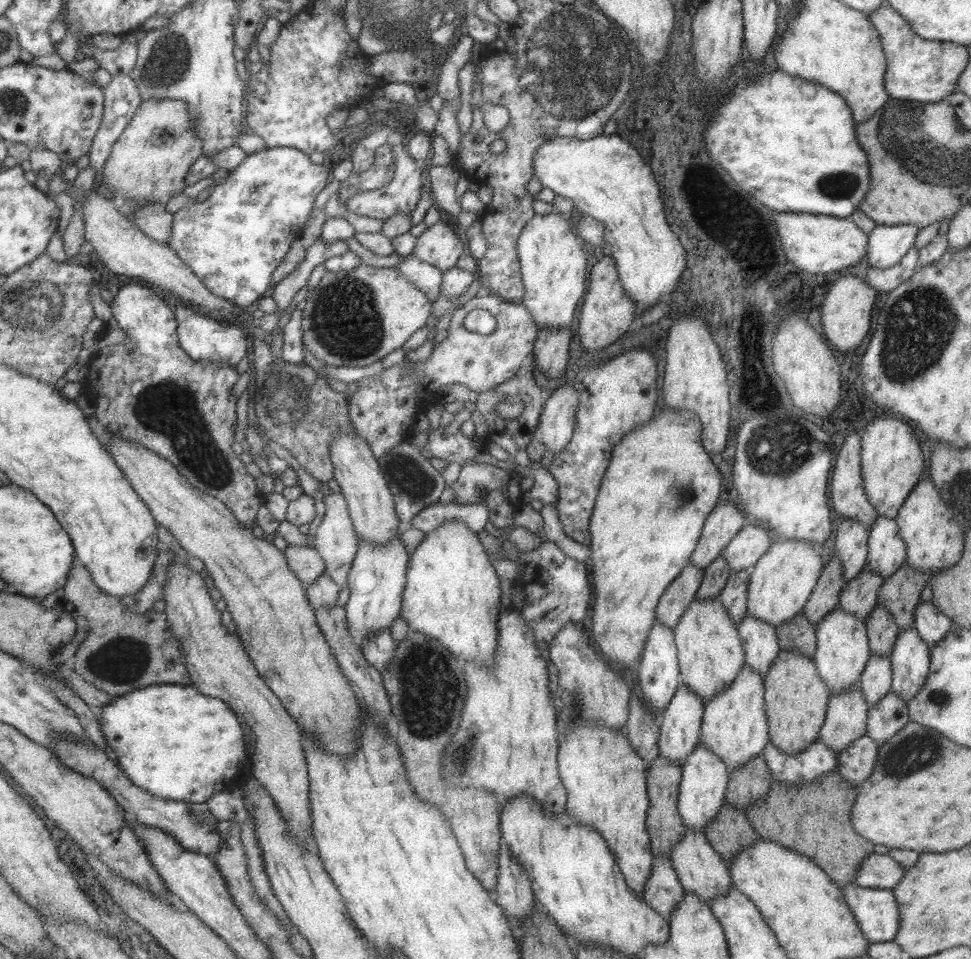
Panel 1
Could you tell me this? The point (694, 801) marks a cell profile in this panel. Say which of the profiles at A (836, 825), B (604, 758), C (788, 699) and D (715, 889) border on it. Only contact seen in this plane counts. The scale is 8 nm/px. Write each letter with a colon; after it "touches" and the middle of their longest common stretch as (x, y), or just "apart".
A: apart
B: apart
C: apart
D: touches (693, 829)

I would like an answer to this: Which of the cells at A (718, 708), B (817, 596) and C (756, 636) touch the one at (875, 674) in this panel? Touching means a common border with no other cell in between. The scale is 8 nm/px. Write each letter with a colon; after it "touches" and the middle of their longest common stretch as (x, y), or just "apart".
A: apart
B: apart
C: apart

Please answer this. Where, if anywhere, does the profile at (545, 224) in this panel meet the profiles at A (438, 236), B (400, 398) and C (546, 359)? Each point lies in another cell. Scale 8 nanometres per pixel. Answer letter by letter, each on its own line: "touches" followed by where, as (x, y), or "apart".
A: apart
B: touches (530, 315)
C: touches (553, 328)

